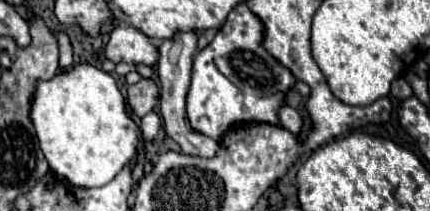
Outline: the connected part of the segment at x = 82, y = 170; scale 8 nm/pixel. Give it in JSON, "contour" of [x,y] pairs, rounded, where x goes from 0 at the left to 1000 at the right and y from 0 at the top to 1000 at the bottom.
{"contour":[[[179,303],[109,389],[86,389],[72,569],[95,711],[137,853],[184,891],[258,863],[319,739],[328,616],[295,540],[295,493],[258,351],[216,303]]]}

